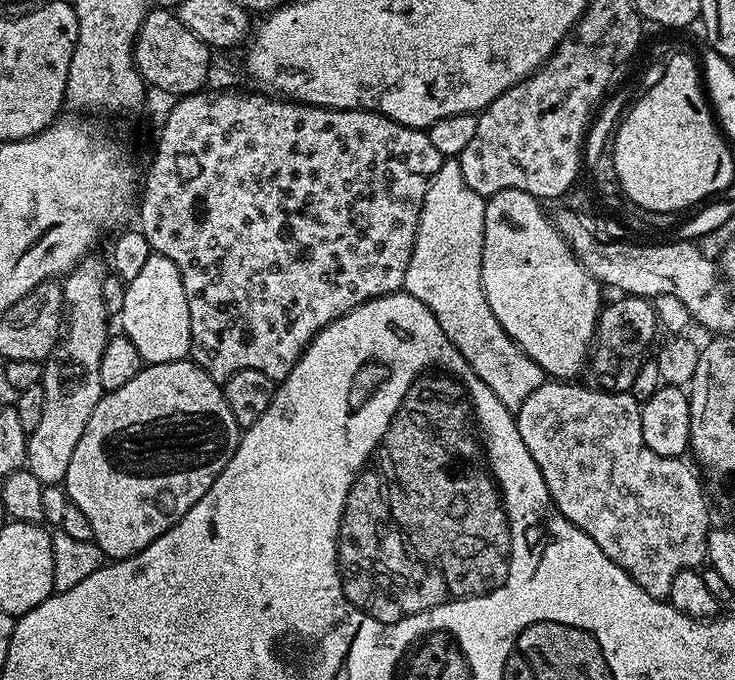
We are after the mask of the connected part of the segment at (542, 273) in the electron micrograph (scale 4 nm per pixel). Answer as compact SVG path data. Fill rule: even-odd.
M502 190L487 197L485 245L482 246L482 286L490 309L514 343L549 377L568 382L583 373L596 339L602 285L582 266L555 223L543 212L541 201L522 190Z

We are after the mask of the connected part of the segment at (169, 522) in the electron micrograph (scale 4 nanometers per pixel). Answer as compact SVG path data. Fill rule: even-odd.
M185 358L174 362L149 364L141 367L139 374L130 378L130 382L122 386L122 390L114 390L105 394L98 402L98 406L94 406L94 414L90 414L90 422L86 422L86 430L82 430L82 438L78 438L78 446L74 446L74 454L70 458L70 467L66 470L66 478L62 487L67 492L70 503L78 506L82 514L86 514L90 527L94 529L92 540L103 550L105 557L112 560L124 560L128 556L146 550L150 542L166 534L166 530L173 528L187 514L190 506L194 506L194 502L198 502L202 494L206 494L206 490L214 486L226 462L234 458L234 450L240 445L241 435L242 429L238 426L238 422L234 422L234 414L230 414L230 406L226 406L223 387L207 376L195 362Z

